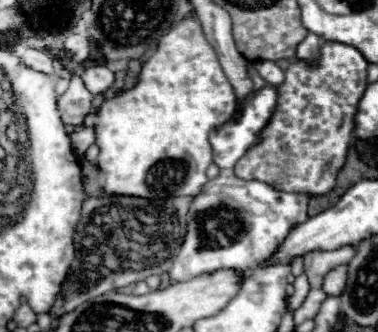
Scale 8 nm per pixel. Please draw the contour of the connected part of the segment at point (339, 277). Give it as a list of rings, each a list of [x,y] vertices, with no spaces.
[[[336,266],[330,270],[330,274],[324,278],[324,290],[328,296],[340,296],[342,290],[346,288],[348,280],[348,268],[346,266]]]

